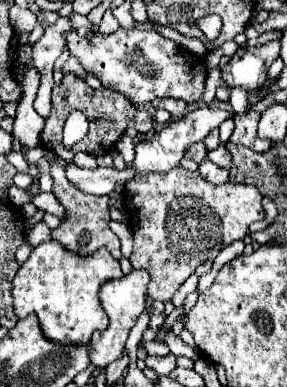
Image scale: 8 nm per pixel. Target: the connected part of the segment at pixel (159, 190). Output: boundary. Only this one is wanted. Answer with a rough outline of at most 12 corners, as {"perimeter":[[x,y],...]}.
{"perimeter":[[135,177],[129,261],[169,301],[265,219],[251,185]]}

